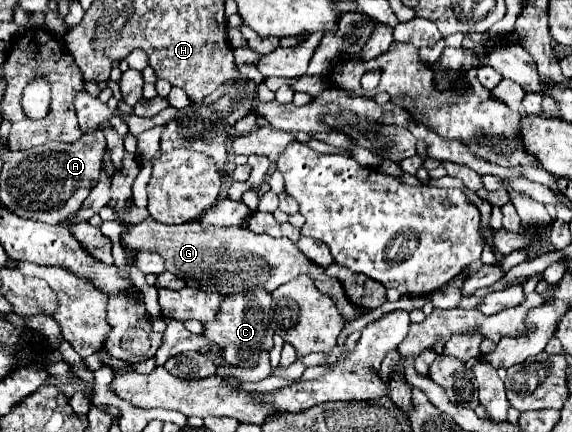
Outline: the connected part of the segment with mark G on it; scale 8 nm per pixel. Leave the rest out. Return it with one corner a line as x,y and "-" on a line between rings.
148,216
144,222
136,224
130,232
122,236
122,244
138,252
142,250
158,252
164,258
168,272
176,274
178,278
184,278
190,288
218,290
222,296
252,288
266,288
268,292
274,292
278,286
298,278
300,274
306,274
322,294
330,296
336,302
346,322
358,318
358,310
354,310
354,306
346,302
342,286
338,286
338,280
326,278
320,266
310,266
306,258
298,254
296,244
290,242
288,238
254,234
248,226
210,228
210,230
202,230
202,226
194,226
194,222
182,226
168,226

